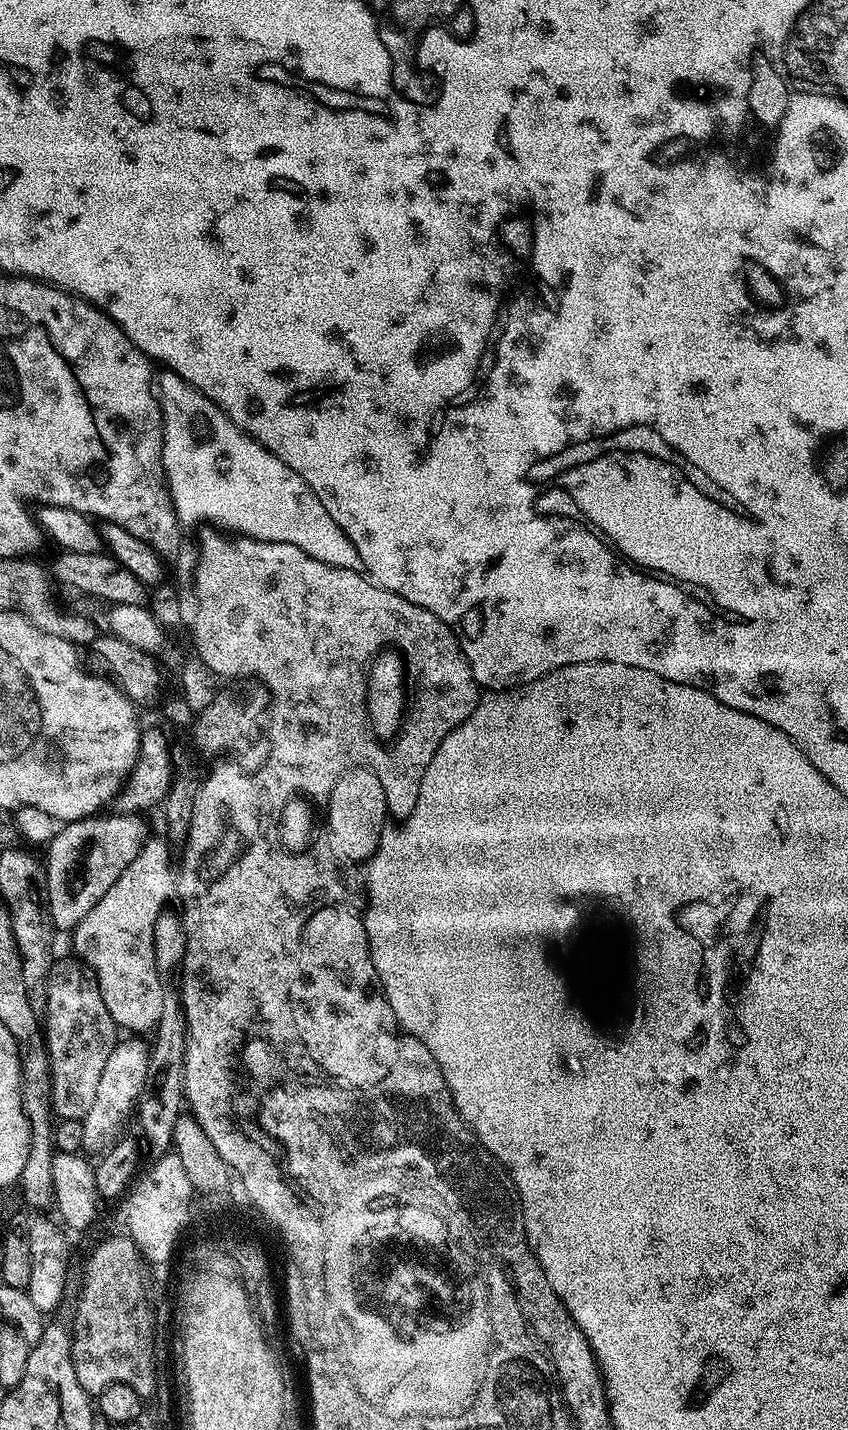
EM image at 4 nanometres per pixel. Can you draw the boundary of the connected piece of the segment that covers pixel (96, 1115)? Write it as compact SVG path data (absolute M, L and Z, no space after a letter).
M140 1038L117 1039L114 1050L110 1050L110 1059L102 1070L102 1078L98 1081L98 1094L94 1097L94 1106L90 1106L90 1114L83 1118L82 1146L84 1152L103 1154L116 1143L124 1131L124 1123L136 1111L136 1103L148 1082L148 1057L150 1048Z

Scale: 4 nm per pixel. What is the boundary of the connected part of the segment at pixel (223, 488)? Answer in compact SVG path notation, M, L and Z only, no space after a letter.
M167 370L157 371L154 391L160 402L160 413L164 415L164 479L168 493L172 495L172 508L181 525L211 522L221 529L251 536L253 540L293 544L298 546L298 550L306 550L306 554L318 558L318 562L326 562L342 570L364 572L364 563L358 550L354 550L354 542L350 542L338 522L330 518L326 506L318 502L318 494L314 494L314 490L310 490L310 486L306 486L303 478L294 474L294 470L290 470L282 458L270 454L270 450L250 438L216 403L187 384L178 374Z

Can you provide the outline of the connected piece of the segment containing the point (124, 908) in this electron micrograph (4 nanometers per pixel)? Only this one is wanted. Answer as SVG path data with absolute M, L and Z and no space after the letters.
M122 870L122 878L102 894L98 906L78 922L78 926L71 929L72 948L75 959L89 969L96 978L96 985L100 988L102 1002L106 1002L106 1010L110 1010L110 1018L114 1018L117 1029L128 1034L151 1033L162 1018L162 1010L166 1003L164 984L160 967L156 965L154 952L132 952L132 936L128 936L128 871Z

